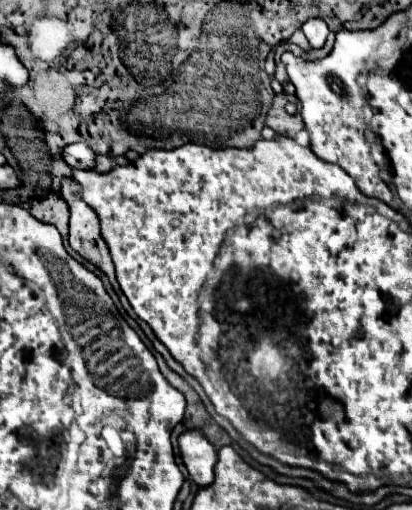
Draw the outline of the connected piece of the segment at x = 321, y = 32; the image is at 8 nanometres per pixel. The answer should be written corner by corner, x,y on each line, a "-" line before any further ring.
309,18
301,28
303,28
311,48
321,48
325,44
329,30
327,30
327,22
323,22
321,18

